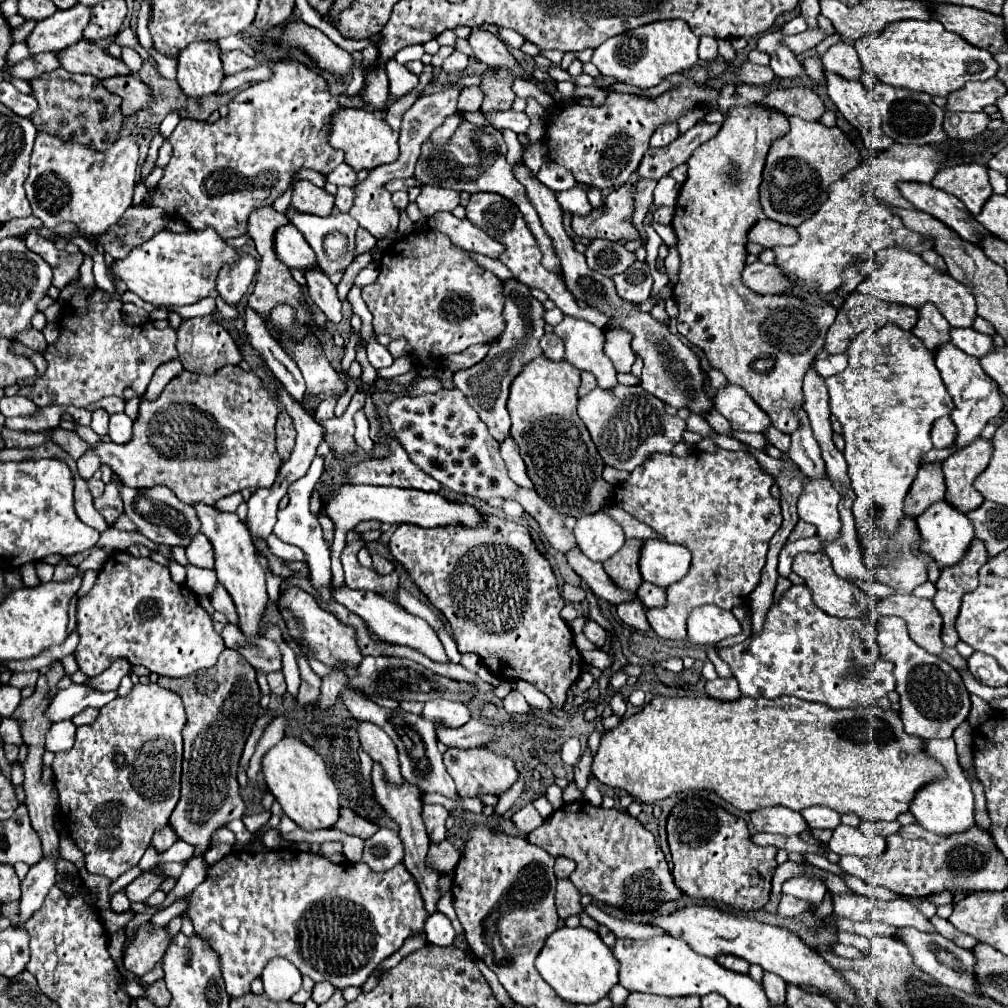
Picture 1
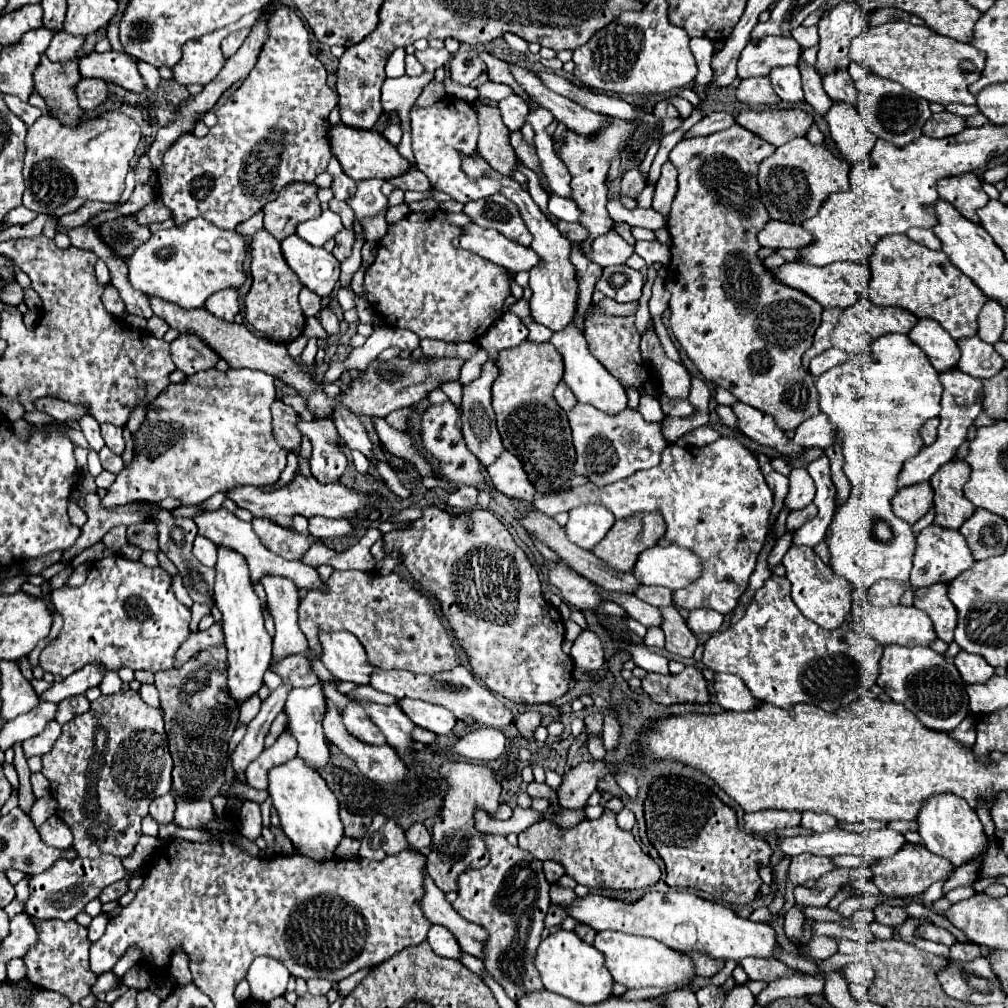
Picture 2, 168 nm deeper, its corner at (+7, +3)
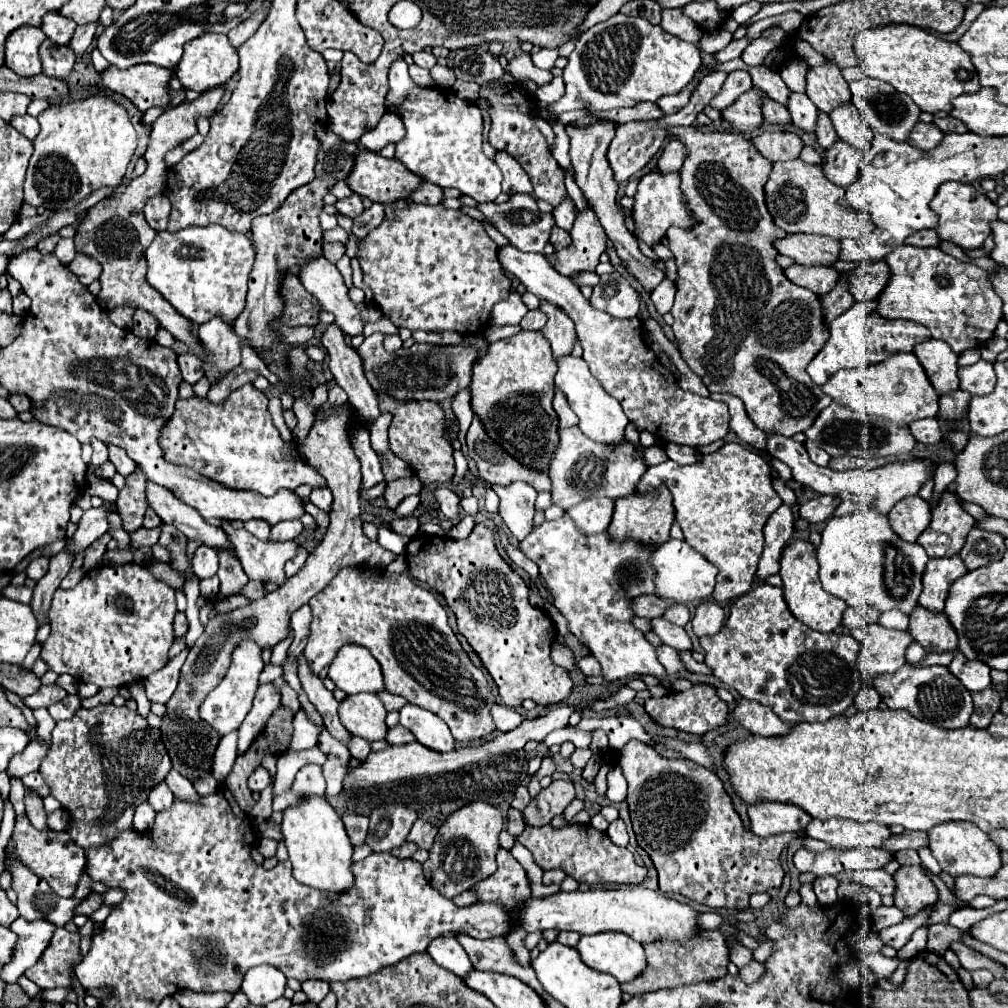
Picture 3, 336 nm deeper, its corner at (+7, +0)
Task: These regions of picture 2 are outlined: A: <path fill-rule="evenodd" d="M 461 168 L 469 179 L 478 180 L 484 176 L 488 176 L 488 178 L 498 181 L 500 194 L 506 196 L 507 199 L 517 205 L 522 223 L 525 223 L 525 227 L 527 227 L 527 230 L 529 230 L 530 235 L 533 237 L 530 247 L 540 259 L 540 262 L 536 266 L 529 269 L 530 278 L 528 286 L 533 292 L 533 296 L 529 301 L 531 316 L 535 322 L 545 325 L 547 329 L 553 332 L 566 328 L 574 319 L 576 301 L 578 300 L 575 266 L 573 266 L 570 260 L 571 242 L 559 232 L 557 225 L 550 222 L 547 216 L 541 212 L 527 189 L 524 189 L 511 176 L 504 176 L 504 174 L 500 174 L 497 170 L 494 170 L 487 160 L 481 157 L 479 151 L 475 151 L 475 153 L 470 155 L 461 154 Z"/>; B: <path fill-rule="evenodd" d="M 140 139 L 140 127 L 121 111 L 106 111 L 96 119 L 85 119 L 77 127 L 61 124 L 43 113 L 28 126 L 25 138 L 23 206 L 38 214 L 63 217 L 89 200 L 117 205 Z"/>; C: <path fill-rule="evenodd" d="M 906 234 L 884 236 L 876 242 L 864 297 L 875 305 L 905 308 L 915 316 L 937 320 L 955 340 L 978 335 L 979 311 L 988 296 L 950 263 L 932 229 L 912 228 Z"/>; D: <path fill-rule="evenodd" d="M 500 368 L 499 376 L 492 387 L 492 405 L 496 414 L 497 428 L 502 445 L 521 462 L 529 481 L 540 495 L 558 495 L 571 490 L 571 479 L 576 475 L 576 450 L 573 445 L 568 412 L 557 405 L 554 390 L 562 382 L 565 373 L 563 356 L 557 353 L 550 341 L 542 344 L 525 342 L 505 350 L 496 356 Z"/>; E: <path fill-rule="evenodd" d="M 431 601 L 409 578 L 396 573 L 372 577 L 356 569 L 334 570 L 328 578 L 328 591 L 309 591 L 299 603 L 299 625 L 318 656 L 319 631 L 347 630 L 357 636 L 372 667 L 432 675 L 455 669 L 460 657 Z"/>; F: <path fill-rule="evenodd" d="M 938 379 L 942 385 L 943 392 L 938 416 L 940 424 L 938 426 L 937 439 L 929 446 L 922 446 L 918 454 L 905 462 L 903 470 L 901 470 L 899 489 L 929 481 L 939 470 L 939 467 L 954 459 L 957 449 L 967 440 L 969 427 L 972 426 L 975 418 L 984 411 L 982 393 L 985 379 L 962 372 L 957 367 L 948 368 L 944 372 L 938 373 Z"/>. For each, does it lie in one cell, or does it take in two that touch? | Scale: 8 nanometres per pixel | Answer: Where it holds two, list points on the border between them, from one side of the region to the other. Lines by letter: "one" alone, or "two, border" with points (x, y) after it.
A: one
B: one
C: two, border (907, 235), (910, 239), (930, 249), (941, 251)
D: one
E: one
F: one

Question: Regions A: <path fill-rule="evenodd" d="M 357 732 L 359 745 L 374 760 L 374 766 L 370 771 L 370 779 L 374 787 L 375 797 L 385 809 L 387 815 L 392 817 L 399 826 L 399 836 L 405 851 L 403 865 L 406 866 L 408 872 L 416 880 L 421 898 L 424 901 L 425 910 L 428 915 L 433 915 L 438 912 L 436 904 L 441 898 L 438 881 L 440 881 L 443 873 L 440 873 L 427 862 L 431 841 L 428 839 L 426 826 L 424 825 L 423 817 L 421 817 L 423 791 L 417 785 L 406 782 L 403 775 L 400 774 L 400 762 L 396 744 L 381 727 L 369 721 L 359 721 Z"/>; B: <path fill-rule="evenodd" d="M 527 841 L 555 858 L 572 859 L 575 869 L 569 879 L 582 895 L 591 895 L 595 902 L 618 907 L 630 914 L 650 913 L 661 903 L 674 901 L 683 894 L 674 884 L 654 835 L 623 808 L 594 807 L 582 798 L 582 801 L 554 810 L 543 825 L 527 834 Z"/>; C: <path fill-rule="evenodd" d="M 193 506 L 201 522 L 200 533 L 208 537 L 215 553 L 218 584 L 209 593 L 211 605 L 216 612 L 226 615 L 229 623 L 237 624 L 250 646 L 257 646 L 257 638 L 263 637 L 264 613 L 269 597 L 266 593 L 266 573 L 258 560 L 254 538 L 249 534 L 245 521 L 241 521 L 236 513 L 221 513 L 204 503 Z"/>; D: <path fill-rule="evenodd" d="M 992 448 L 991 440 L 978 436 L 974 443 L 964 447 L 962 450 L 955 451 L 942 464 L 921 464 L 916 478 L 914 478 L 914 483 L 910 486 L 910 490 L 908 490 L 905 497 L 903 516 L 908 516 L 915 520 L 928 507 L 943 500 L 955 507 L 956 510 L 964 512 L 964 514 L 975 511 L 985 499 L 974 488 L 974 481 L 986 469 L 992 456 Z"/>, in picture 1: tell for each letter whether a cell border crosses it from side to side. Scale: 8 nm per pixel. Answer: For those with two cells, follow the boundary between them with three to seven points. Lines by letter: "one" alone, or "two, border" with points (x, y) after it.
A: two, border (374, 762), (376, 761), (382, 767), (384, 778), (387, 781), (394, 784), (404, 781)
B: one
C: two, border (218, 582), (225, 588), (225, 591), (231, 598), (237, 612), (237, 623)
D: two, border (941, 464), (941, 473), (945, 484), (945, 499)

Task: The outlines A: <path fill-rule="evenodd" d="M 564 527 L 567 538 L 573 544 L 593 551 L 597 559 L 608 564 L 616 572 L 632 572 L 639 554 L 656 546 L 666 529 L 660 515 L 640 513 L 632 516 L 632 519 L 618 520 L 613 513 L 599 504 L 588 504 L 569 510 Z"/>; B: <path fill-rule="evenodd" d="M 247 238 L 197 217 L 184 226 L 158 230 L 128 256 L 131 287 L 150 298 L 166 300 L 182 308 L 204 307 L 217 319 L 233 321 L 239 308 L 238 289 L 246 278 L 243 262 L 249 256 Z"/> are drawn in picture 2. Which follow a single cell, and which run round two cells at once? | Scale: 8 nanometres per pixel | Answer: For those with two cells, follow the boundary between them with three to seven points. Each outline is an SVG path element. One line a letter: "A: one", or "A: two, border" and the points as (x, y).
A: two, border (616, 519), (607, 534), (592, 550)
B: two, border (237, 289), (234, 286), (222, 287), (204, 302), (204, 306)

